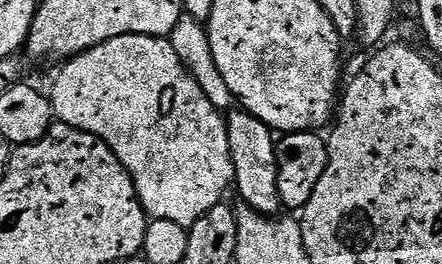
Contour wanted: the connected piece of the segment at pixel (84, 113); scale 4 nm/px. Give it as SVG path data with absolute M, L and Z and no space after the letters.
M141 34L109 38L109 42L72 56L62 68L49 91L54 119L101 138L113 150L133 178L141 206L151 220L177 222L177 226L190 230L213 206L224 203L223 195L230 193L235 183L227 122L224 113L205 98L205 90L197 86L170 39Z

